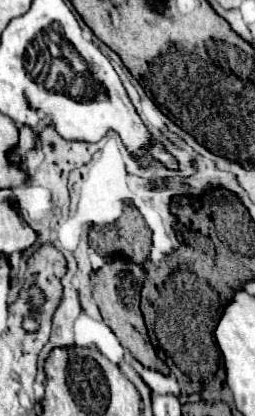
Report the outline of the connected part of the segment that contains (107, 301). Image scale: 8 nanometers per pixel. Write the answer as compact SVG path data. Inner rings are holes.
M117 257L117 259L107 259L105 265L93 273L93 281L95 281L95 289L93 289L93 297L101 309L101 315L105 319L105 323L111 327L111 331L119 337L121 345L147 369L155 369L161 373L169 373L169 367L157 359L155 349L151 345L145 321L143 321L143 313L139 309L139 293L143 287L143 279L145 279L145 271L143 267Z

